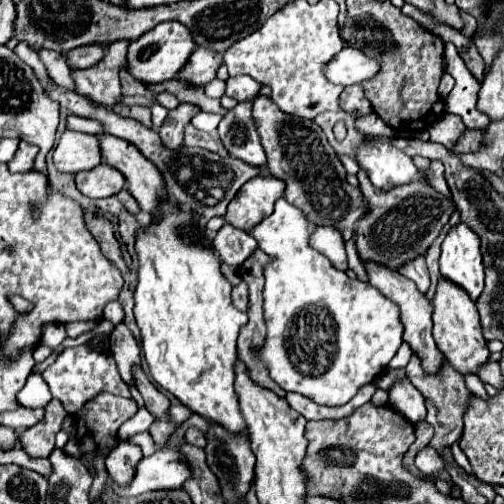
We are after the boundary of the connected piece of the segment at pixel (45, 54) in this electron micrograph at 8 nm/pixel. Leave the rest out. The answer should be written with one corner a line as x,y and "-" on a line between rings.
39,50
39,56
41,60
45,62
45,66
49,68
49,74
51,78
63,88
69,88
69,90
75,90
75,80
71,76
71,70
65,66
63,58
51,50

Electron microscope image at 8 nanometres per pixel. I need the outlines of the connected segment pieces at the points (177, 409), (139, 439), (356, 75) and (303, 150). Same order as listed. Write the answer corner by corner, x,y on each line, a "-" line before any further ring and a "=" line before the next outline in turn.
178,404
174,406
171,405
168,410
168,414
175,424
180,424
187,420
192,415
192,412
185,406
=
141,432
141,434
135,434
131,438
127,438
131,444
139,446
141,448
141,454
143,456
151,456
155,452
155,446
153,446
153,440
149,438
149,432
=
345,46
329,62
329,66
325,68
325,76
333,84
351,86
351,84
361,84
365,80
371,80
379,72
379,68
381,68
379,60
369,58
365,52
353,46
=
257,96
253,102
253,120
267,152
267,168
271,176
285,180
287,184
285,200
297,206
315,226
333,226
341,232
345,242
351,240
357,220
363,218
369,208
361,190
345,184
345,168
329,146
325,132
315,122
301,122
301,118
281,114
281,110
273,106
273,100
265,96

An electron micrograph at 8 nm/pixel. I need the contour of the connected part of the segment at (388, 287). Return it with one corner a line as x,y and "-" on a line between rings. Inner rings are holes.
369,262
367,274
369,274
371,286
375,286
385,298
393,300
393,302
399,306
401,322
403,322
403,326
405,326
403,342
407,342
409,348
411,348
411,352
413,352
415,356
419,356
425,374
439,374
439,370
441,370
445,358
443,358
443,354
437,350
437,346
435,346
435,342
433,342
433,336
431,336
431,314
433,314
433,304
417,290
417,286
415,286
413,282
405,280
399,272
389,272
389,270
385,270
383,266
373,266
373,264

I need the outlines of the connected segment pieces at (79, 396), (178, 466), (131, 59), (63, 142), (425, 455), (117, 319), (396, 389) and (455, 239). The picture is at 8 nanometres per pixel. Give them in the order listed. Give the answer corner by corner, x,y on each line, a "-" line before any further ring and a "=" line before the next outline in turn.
77,346
77,348
67,348
63,350
45,370
43,370
43,380
51,388
51,394
59,398
67,410
67,414
77,414
85,402
95,398
99,392
109,392
115,396
125,396
131,398
129,386
121,380
113,354
109,348
95,348
95,346
=
157,450
151,458
141,458
133,480
125,488
115,482
111,486
119,496
139,496
149,490
181,488
185,478
189,478
189,468
181,462
181,454
177,450
=
161,22
157,24
157,28
145,32
141,38
133,40
127,52
127,70
141,82
149,82
149,84
157,84
157,82
165,82
177,76
177,72
187,64
189,56
193,54
193,50
197,48
191,32
187,30
187,26
183,26
181,22
=
65,130
53,152
53,162
57,170
77,174
81,170
93,170
101,164
99,140
91,134
=
427,446
427,448
423,448
423,450
417,454
415,466
417,466
425,476
429,476
429,474
433,474
433,472
437,472
437,470
443,468
443,460
441,460
439,454
435,452
435,448
=
109,302
105,306
105,320
113,322
113,324
121,324
123,322
123,308
119,302
=
407,379
393,384
388,391
388,402
413,424
427,416
427,408
425,400
421,398
421,392
=
463,222
449,230
443,242
441,276
463,288
471,300
483,292
483,262
479,238

